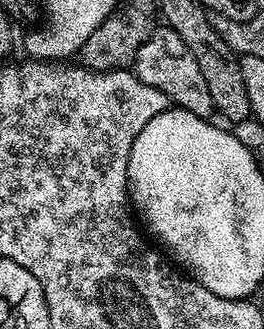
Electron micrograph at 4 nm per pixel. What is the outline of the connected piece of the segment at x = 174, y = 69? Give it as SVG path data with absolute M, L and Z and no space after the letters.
M156 28L152 36L140 48L132 63L133 73L138 75L144 84L152 84L152 88L160 88L164 96L168 96L175 107L192 112L196 116L209 119L214 114L212 96L208 92L208 84L204 84L204 76L200 76L200 68L196 60L192 60L192 52L169 28Z

